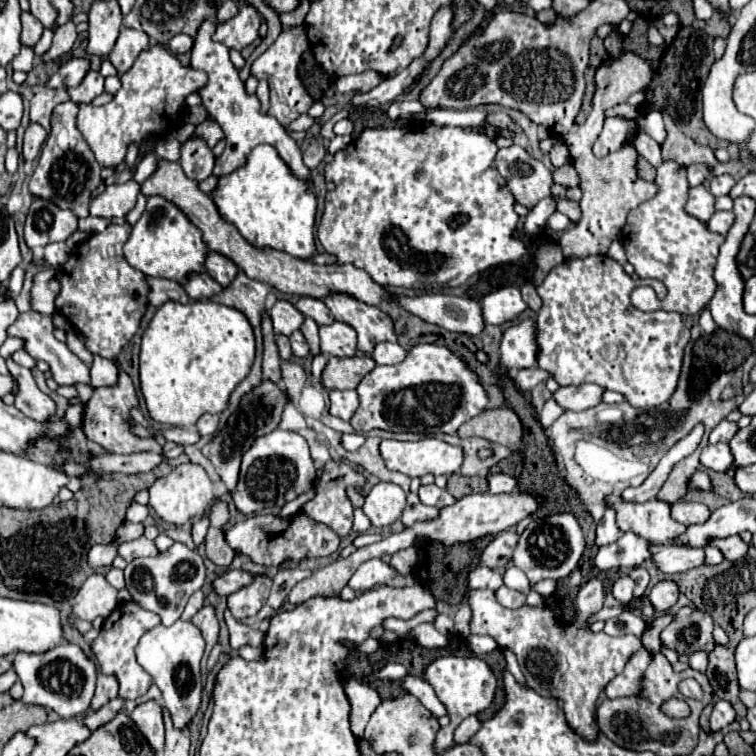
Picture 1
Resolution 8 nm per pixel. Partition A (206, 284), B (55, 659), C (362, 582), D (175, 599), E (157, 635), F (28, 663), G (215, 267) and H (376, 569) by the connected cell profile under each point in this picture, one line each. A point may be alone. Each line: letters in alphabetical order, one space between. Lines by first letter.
A
B F
C H
D
E
G

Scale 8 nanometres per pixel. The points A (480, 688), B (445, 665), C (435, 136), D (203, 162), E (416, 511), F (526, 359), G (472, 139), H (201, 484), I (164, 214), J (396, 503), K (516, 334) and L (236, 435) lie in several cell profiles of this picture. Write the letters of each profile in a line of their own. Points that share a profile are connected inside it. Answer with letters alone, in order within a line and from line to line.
A B
C G
D
E
F K
H
I
J
L

